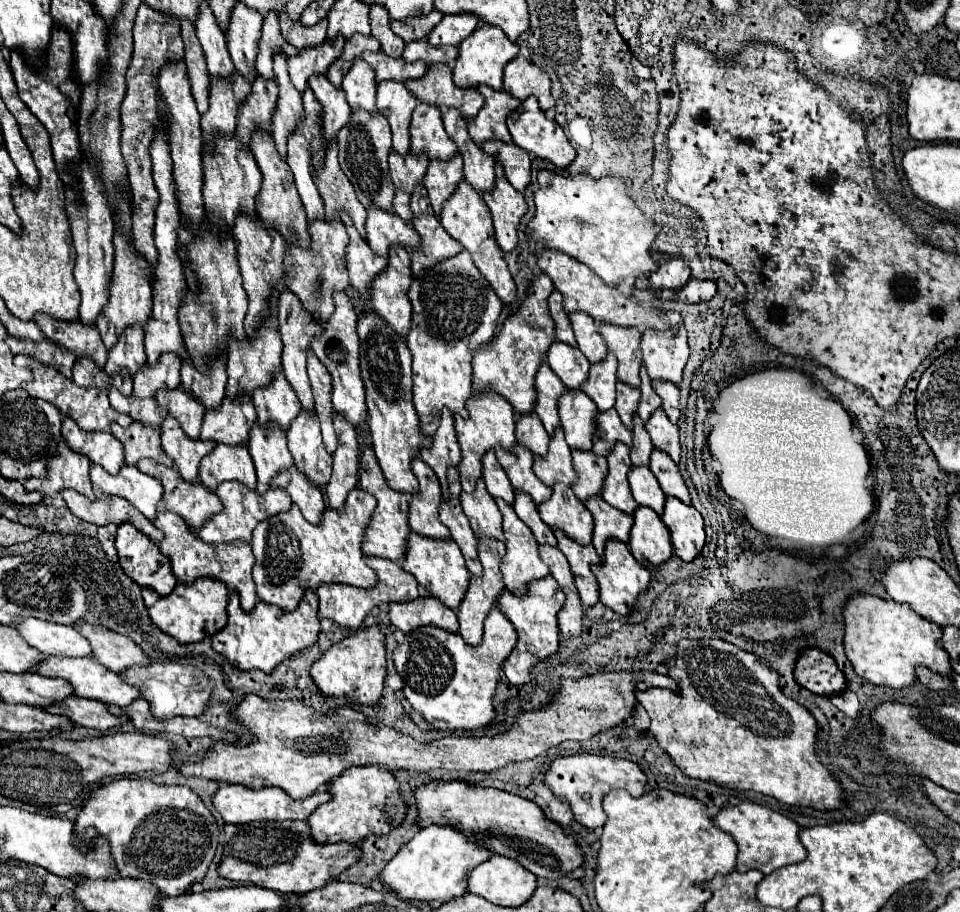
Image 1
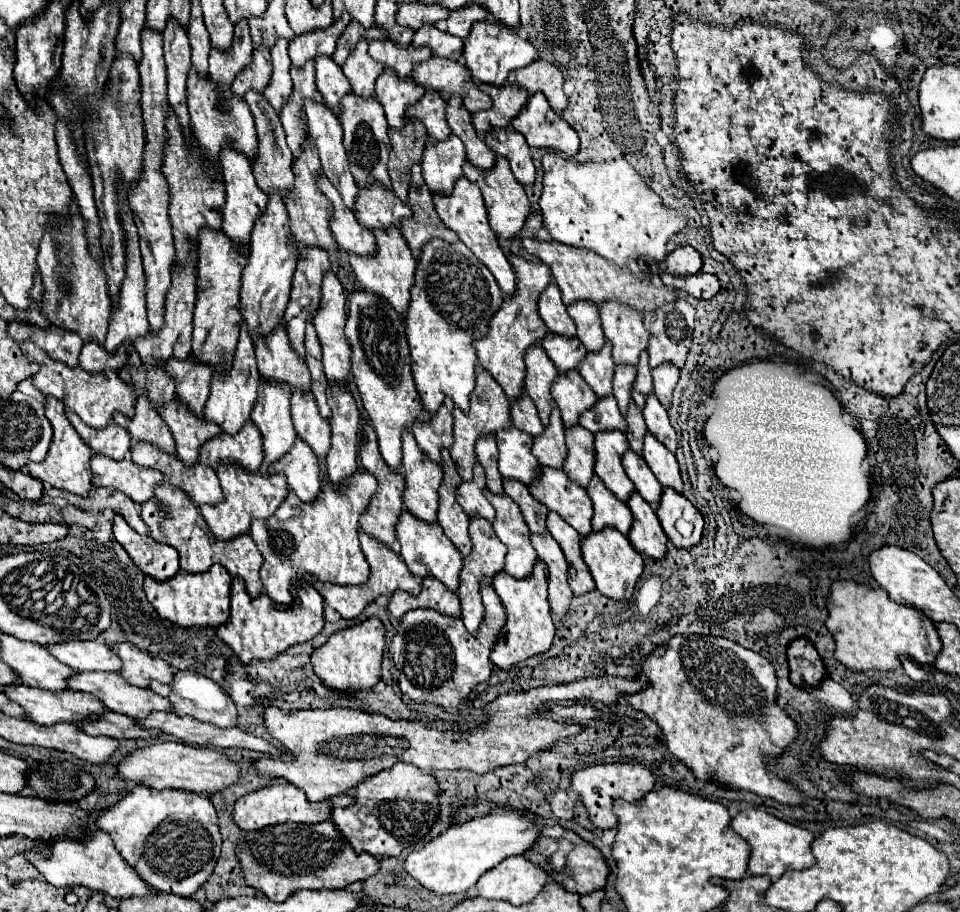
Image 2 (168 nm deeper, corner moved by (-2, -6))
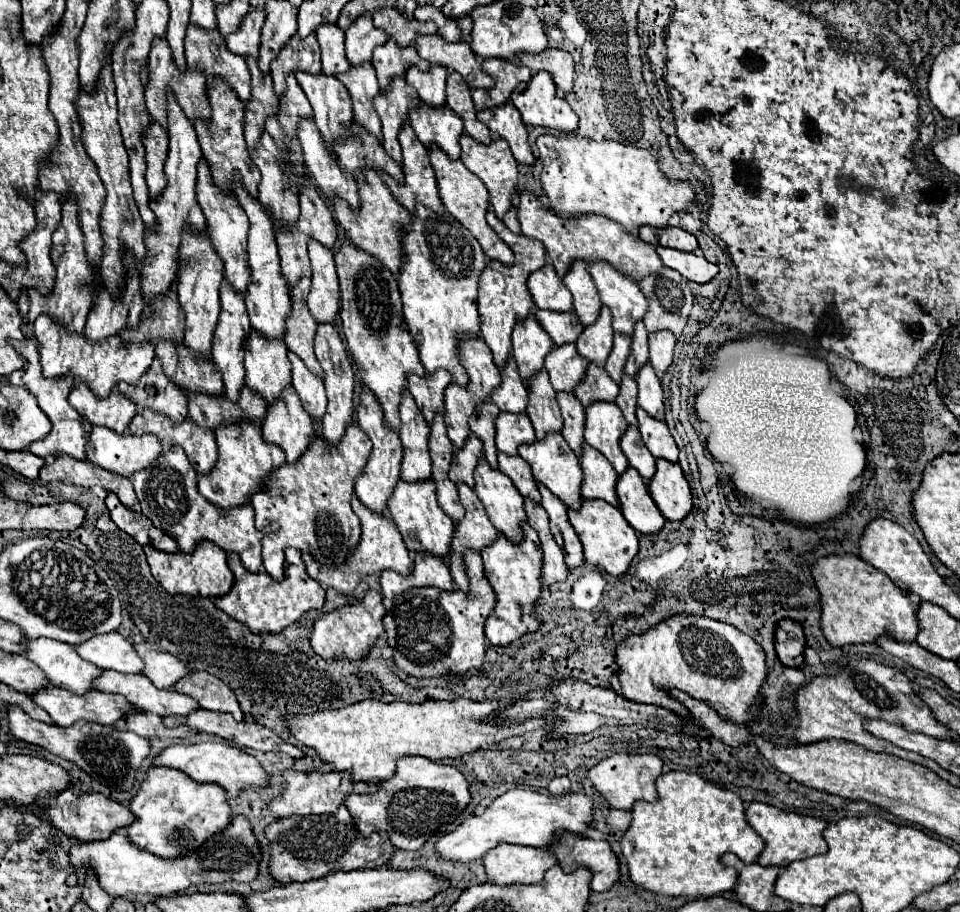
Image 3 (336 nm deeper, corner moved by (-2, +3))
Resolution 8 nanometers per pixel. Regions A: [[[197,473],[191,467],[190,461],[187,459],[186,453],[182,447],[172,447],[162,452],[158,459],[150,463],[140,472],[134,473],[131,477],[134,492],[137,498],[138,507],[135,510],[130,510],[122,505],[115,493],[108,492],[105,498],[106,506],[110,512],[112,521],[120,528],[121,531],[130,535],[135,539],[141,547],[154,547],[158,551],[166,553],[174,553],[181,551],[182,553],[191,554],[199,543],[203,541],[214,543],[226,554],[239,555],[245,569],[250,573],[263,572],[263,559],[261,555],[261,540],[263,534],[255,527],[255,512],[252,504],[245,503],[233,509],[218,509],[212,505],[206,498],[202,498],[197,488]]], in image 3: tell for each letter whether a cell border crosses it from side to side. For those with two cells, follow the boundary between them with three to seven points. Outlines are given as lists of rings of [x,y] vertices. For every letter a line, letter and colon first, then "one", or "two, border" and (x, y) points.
A: two, border (137, 510), (161, 530), (169, 534), (175, 540), (179, 549)

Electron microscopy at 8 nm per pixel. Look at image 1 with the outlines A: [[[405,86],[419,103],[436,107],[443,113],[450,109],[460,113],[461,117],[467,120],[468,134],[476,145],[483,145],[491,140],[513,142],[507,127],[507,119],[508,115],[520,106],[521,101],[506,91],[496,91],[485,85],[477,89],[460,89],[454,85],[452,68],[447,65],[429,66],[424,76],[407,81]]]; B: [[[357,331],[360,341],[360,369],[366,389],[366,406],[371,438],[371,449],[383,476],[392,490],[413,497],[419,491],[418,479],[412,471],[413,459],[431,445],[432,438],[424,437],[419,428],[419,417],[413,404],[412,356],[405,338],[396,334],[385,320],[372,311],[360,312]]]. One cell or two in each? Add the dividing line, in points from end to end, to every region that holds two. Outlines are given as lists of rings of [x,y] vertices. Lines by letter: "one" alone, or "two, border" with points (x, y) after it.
A: two, border (477, 88), (477, 92), (483, 98), (483, 103), (475, 115), (467, 121)
B: one

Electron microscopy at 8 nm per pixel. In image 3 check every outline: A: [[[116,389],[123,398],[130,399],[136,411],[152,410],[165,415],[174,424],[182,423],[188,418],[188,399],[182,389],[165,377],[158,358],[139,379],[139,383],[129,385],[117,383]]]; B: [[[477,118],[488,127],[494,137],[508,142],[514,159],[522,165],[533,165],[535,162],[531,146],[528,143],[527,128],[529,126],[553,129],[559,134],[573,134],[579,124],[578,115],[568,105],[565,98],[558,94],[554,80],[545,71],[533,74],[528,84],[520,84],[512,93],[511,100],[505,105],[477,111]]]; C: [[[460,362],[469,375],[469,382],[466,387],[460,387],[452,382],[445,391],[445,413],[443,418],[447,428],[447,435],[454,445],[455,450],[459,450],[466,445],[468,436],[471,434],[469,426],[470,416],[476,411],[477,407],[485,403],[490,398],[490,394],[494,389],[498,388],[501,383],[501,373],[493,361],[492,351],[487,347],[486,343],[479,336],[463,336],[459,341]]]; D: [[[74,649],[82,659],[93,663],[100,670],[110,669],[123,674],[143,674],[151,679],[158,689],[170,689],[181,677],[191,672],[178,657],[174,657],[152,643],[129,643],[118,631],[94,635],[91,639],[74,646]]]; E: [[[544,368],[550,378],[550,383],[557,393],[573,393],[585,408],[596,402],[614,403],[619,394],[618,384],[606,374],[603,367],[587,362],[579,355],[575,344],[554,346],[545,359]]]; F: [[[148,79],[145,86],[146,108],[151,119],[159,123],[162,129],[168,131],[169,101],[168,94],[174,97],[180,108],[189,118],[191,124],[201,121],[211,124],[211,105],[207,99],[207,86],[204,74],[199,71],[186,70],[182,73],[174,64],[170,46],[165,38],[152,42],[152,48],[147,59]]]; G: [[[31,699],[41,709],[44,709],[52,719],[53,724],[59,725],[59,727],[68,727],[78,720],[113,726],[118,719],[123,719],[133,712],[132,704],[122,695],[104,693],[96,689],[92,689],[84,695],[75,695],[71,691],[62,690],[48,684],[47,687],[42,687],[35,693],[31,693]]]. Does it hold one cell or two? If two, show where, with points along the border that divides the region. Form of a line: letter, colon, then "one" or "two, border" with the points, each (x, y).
A: one
B: two, border (510, 101), (519, 114), (527, 127)
C: one
D: two, border (133, 644), (133, 649), (142, 661), (142, 673)
E: two, border (589, 363), (585, 370), (585, 375), (575, 387), (574, 393)
F: one
G: one

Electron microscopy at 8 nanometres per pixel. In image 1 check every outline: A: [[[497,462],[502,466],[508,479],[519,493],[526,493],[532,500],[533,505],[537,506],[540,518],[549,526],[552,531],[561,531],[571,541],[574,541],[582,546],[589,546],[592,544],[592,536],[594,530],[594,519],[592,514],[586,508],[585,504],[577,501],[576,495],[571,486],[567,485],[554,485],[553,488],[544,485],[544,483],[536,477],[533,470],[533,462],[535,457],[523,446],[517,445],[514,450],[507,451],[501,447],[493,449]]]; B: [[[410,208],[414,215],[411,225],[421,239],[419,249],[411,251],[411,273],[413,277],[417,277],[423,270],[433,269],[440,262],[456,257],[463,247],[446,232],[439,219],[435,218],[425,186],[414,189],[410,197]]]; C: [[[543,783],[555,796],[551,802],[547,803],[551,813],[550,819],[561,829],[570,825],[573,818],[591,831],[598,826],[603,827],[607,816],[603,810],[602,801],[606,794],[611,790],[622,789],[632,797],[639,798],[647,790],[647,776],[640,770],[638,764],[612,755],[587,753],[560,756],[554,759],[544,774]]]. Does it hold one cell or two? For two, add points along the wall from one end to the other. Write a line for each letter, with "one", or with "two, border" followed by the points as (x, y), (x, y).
A: two, border (551, 488), (550, 497), (537, 507)
B: one
C: two, border (555, 797), (561, 797), (567, 802), (573, 817)

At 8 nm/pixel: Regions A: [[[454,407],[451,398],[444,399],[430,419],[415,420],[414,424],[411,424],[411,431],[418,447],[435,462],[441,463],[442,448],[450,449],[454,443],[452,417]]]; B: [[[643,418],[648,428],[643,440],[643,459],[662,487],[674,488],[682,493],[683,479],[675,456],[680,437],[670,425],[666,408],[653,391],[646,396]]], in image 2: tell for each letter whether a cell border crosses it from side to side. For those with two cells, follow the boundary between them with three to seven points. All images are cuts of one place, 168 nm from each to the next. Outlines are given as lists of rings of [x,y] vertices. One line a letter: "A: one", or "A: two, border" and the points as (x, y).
A: one
B: two, border (648, 432), (653, 434), (674, 453)

